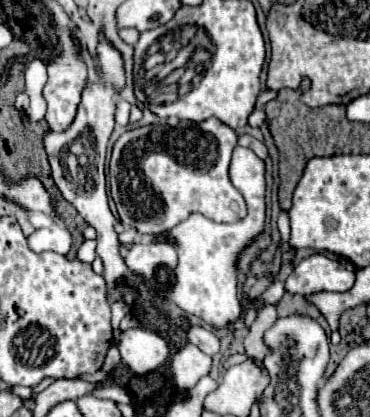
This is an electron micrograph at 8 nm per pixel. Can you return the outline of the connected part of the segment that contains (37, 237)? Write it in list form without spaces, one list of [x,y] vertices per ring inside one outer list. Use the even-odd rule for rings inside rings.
[[[52,223],[50,227],[42,227],[28,237],[28,245],[32,251],[56,251],[66,255],[70,251],[70,231],[62,223]]]

